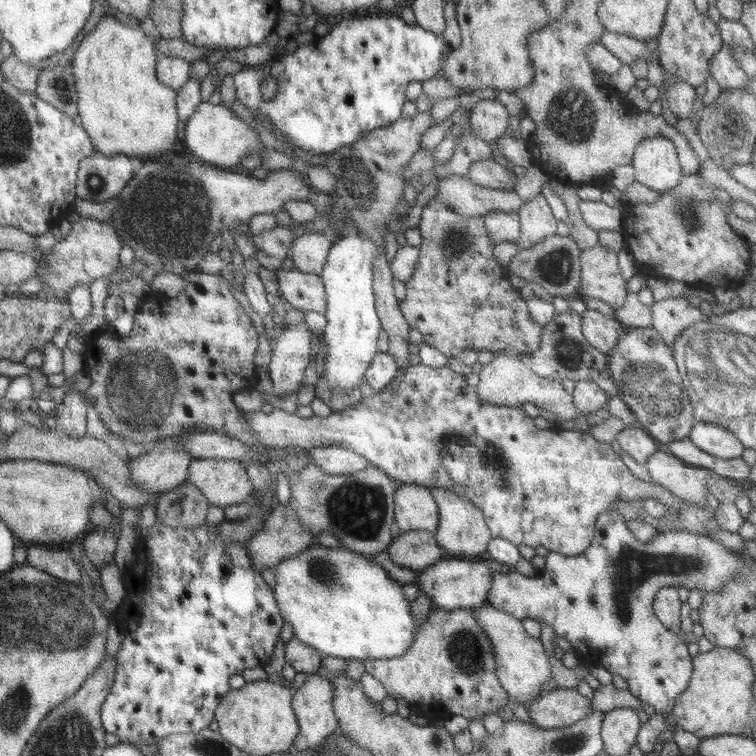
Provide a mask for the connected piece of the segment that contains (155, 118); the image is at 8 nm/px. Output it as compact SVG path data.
M102 18L92 34L80 42L74 60L70 62L72 75L76 77L78 123L88 131L98 153L109 156L126 154L142 163L170 152L176 142L180 128L177 106L174 106L177 90L164 86L156 76L158 52L153 40L154 36L146 36L143 32L140 22L127 25L115 18Z

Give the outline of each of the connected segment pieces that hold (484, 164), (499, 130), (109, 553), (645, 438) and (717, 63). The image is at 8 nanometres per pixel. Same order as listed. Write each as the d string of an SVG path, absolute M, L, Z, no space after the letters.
M476 161L466 173L466 178L472 180L478 186L494 189L515 190L518 177L514 172L508 174L508 169L494 161Z
M480 99L470 114L472 132L485 141L502 137L509 126L508 110L500 100Z
M97 528L84 537L80 547L85 550L86 556L94 566L99 564L100 570L112 562L112 556L117 552L117 534L113 530Z
M643 426L628 427L618 433L617 443L638 464L645 464L649 458L662 449L658 441Z
M725 45L710 60L708 72L712 74L713 79L723 89L746 89L750 84L751 77L746 74L733 58L733 50Z

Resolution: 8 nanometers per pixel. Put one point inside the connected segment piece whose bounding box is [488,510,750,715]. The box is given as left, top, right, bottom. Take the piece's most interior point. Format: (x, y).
(615, 581)

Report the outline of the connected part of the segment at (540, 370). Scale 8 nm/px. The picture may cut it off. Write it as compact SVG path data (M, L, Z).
M568 310L556 316L544 326L541 336L541 348L530 353L526 358L529 367L544 378L562 381L565 378L578 381L588 381L597 384L606 392L608 397L618 396L618 388L612 382L610 370L606 370L606 353L594 347L581 329L582 318L575 311Z

